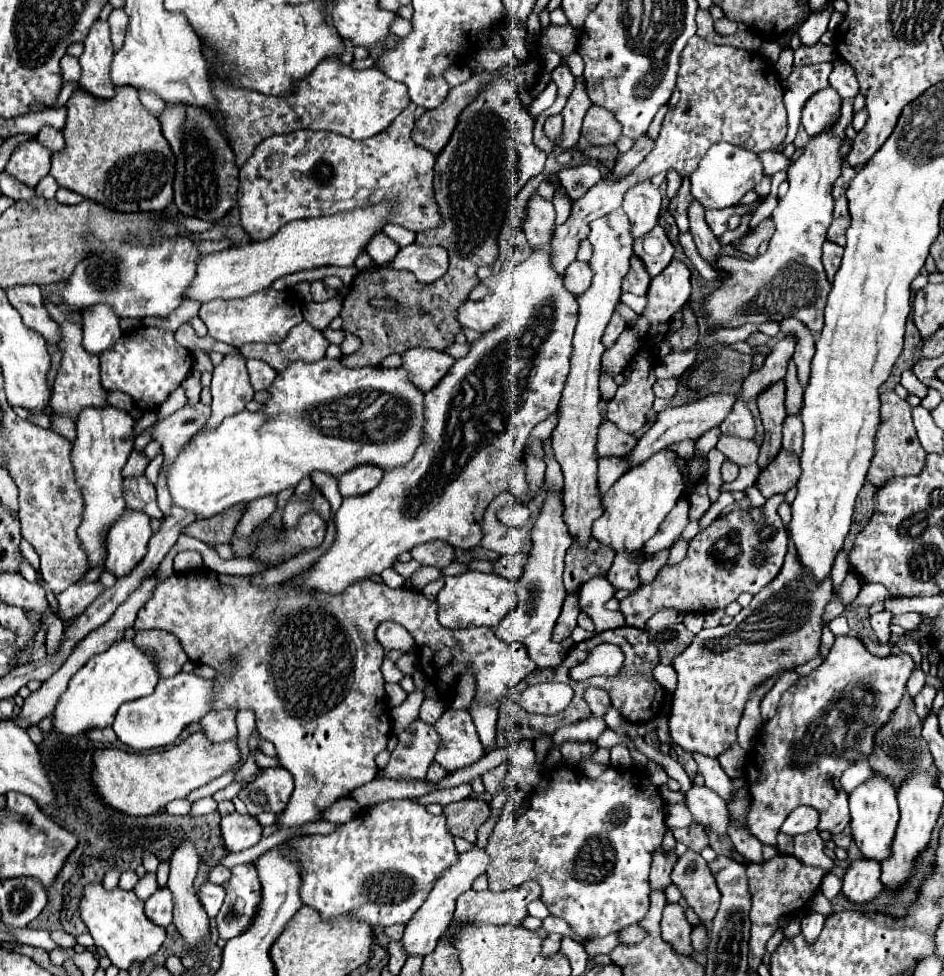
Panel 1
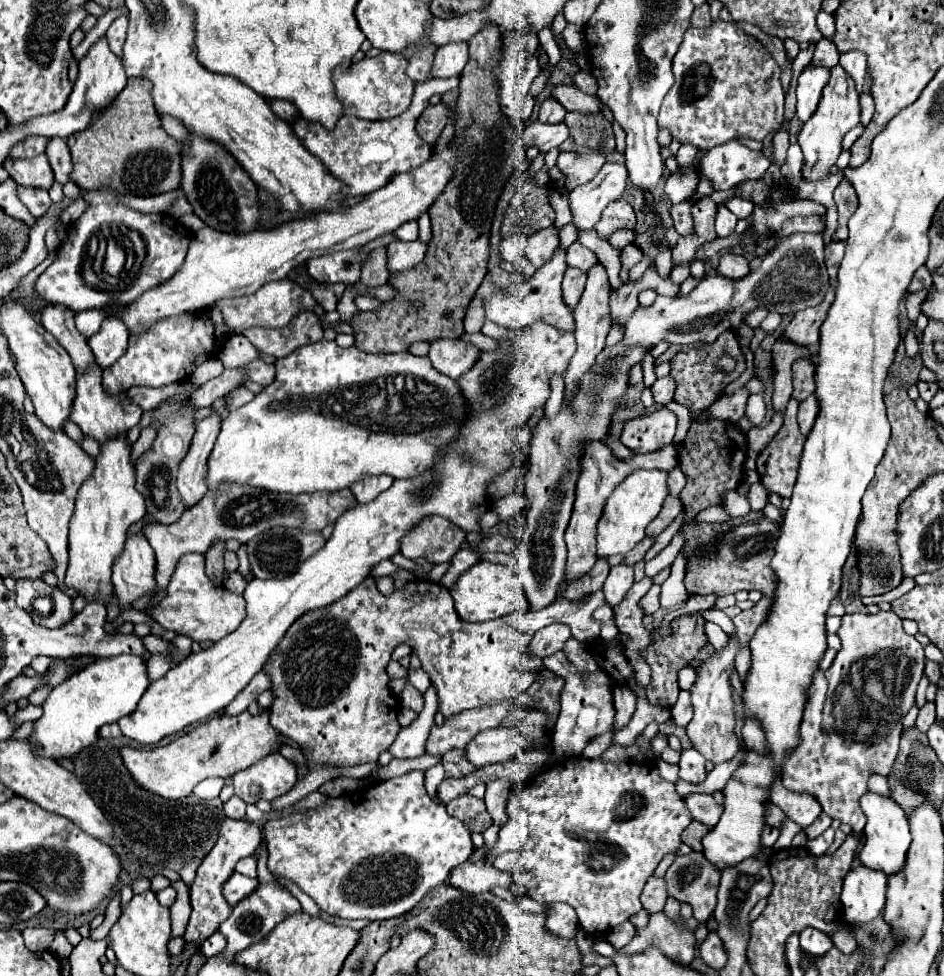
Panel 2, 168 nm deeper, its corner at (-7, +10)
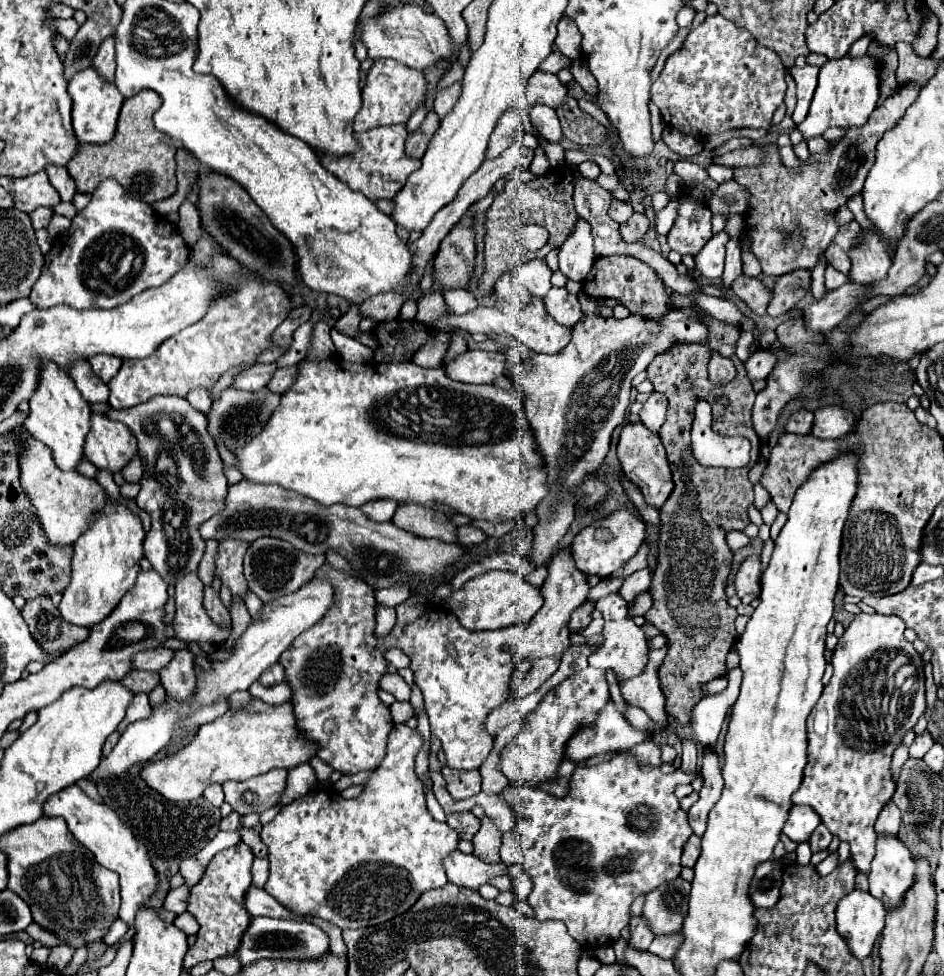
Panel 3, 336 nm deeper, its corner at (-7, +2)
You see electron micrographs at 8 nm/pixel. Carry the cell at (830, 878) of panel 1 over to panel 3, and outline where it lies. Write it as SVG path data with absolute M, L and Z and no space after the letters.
M896 835L876 839L876 855L868 871L870 893L886 903L886 909L900 905L906 889L914 883L916 865L910 849Z

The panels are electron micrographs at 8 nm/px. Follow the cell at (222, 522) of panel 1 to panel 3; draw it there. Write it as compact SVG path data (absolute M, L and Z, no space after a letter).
M208 585L204 589L204 607L206 607L206 613L216 621L216 623L222 623L222 625L228 625L230 623L230 613L228 609L222 605L220 601L220 593Z

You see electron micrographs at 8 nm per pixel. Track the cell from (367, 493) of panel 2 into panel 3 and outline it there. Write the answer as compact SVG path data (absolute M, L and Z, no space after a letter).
M374 499L370 503L364 503L360 509L362 513L368 517L368 519L374 519L374 521L390 521L394 511L396 511L398 503L396 501L390 501L390 499Z

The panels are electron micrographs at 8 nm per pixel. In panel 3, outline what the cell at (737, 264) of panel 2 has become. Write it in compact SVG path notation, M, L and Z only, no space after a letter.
M740 275L732 287L730 287L754 313L764 315L768 301L770 301L770 291L762 285L760 279L748 277L748 275Z

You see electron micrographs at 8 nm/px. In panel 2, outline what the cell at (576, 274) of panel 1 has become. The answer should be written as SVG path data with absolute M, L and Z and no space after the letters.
M574 267L566 269L562 279L562 299L570 309L578 305L578 299L582 297L582 291L584 291L584 283L586 283L586 275L580 269L574 269Z

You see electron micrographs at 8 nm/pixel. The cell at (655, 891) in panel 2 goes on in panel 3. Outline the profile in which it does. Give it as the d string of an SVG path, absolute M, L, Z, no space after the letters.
M642 915L632 917L632 921L630 921L630 933L632 933L630 943L634 947L638 947L638 949L648 949L650 943L652 943L652 939L654 939L654 933L650 931L648 919L642 917Z

